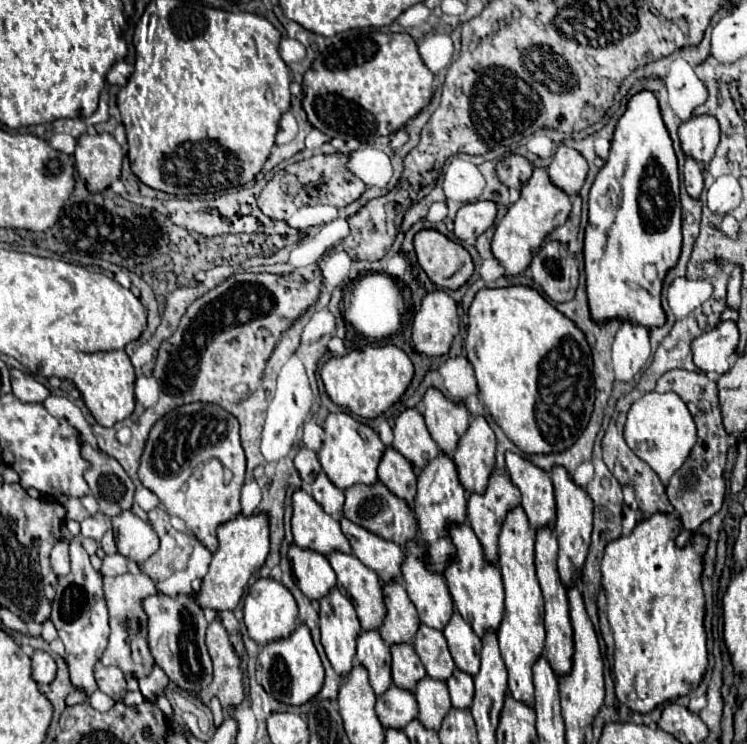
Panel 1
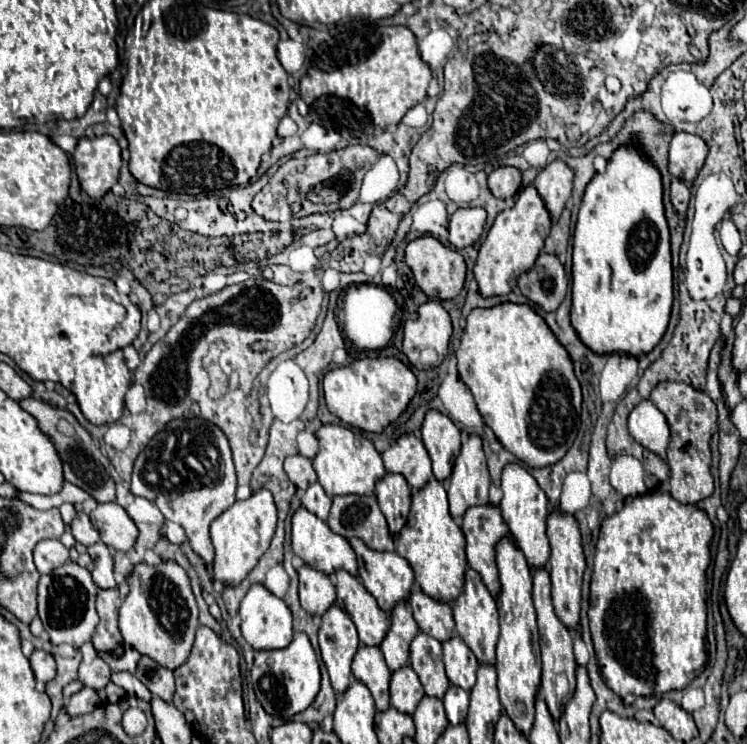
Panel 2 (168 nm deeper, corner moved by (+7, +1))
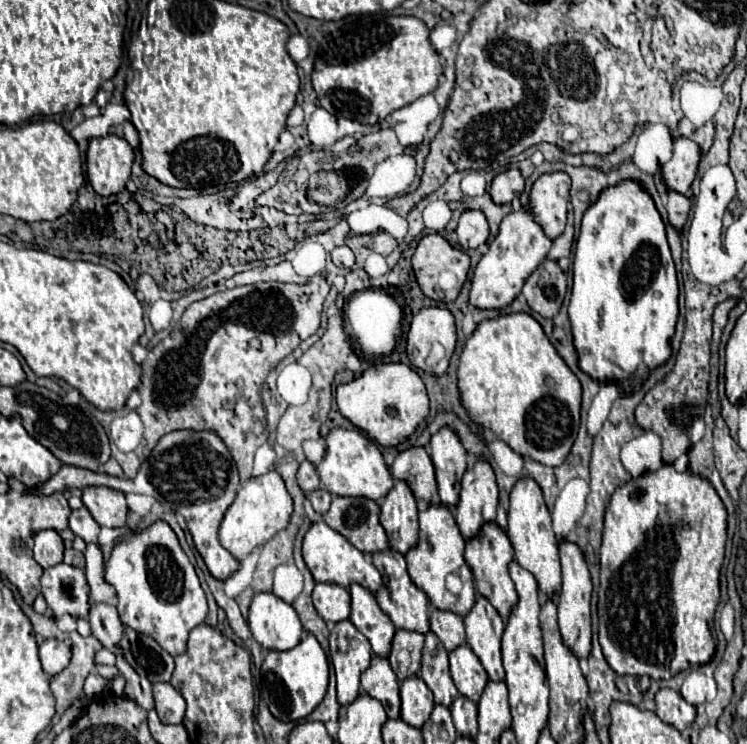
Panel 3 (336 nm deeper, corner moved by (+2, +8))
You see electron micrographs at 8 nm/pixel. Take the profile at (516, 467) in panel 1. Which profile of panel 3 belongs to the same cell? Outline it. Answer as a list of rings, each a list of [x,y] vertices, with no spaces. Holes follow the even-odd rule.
[[[519,478],[517,484],[513,486],[509,498],[511,498],[511,502],[509,502],[507,534],[509,534],[513,550],[515,550],[515,560],[535,576],[539,590],[545,596],[557,598],[557,592],[561,588],[561,566],[559,566],[557,538],[553,532],[551,512],[547,510],[545,498],[541,496],[541,488],[533,478]]]

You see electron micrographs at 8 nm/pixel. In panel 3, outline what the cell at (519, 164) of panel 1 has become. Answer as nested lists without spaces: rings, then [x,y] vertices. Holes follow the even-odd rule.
[[[509,168],[493,178],[489,194],[495,204],[505,204],[505,202],[511,202],[515,196],[519,196],[523,188],[525,188],[523,174],[517,168]]]

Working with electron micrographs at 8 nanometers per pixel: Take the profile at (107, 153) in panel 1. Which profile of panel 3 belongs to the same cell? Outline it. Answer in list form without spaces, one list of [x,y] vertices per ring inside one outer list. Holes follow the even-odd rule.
[[[115,134],[93,138],[87,148],[87,178],[101,196],[119,194],[131,174],[133,148]]]

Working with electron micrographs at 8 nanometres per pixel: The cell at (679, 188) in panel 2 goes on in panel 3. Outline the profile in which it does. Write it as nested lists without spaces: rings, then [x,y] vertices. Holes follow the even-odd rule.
[[[669,192],[669,202],[667,202],[667,214],[669,214],[669,222],[675,228],[683,228],[687,218],[689,218],[689,210],[691,210],[691,200],[681,194],[681,192]]]

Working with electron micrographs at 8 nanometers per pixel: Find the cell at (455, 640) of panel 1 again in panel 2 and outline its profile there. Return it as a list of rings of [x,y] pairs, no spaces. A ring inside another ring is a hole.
[[[452,637],[442,645],[444,645],[446,675],[450,683],[464,691],[470,691],[476,683],[476,669],[478,669],[478,661],[472,655],[470,647],[460,637]]]

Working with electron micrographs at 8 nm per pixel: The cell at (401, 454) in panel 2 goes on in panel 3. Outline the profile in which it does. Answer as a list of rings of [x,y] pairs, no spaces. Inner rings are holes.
[[[411,446],[399,452],[395,462],[391,464],[391,474],[397,480],[405,480],[413,490],[415,498],[431,502],[437,494],[435,468],[423,446]]]

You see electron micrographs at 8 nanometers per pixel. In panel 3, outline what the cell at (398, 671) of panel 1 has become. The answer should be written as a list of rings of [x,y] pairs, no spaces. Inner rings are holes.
[[[409,676],[401,682],[401,718],[421,728],[433,710],[433,692],[419,676]]]

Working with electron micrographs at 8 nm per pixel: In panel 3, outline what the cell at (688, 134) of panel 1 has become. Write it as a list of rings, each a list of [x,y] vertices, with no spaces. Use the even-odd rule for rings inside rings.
[[[679,136],[673,144],[673,158],[667,164],[663,164],[663,180],[667,188],[687,194],[695,178],[699,160],[701,148],[693,140]]]

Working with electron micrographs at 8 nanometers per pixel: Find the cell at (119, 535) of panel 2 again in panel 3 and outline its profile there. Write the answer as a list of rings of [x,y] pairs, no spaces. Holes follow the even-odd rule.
[[[91,486],[83,488],[83,504],[99,526],[125,528],[127,526],[127,504],[125,496],[113,488]]]

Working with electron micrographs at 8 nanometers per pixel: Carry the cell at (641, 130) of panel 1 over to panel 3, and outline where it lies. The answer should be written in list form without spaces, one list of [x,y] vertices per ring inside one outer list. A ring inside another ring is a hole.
[[[621,180],[621,184],[605,188],[597,202],[593,202],[583,214],[573,258],[569,320],[583,372],[595,380],[619,382],[627,392],[639,388],[647,378],[647,372],[671,356],[669,340],[675,334],[679,317],[678,297],[679,285],[665,224],[645,186],[635,180]]]

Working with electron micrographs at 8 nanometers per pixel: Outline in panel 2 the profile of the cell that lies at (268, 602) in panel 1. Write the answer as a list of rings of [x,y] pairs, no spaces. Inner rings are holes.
[[[252,585],[246,597],[240,603],[240,617],[242,617],[242,637],[256,649],[256,651],[266,651],[266,649],[284,649],[294,637],[292,631],[292,613],[288,611],[288,605],[272,595],[264,585]]]

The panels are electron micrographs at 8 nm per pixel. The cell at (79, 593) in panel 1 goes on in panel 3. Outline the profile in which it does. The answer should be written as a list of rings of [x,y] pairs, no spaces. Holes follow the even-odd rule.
[[[65,562],[47,568],[41,576],[41,594],[45,596],[53,618],[65,614],[75,620],[89,616],[89,582],[81,568]]]

